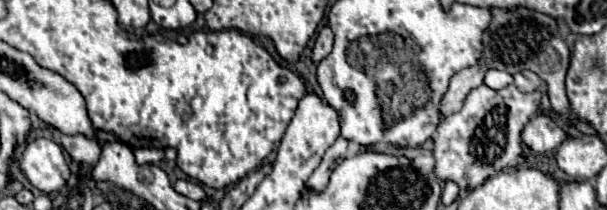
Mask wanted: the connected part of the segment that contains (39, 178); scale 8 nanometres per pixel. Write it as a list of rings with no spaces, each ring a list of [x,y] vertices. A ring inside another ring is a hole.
[[[48,138],[32,140],[26,146],[20,158],[20,170],[32,186],[46,194],[62,190],[70,176],[62,148]]]

